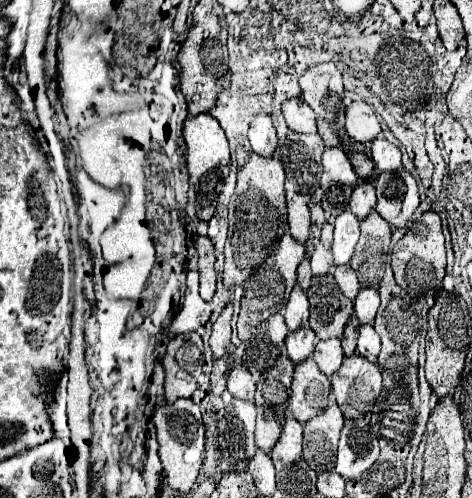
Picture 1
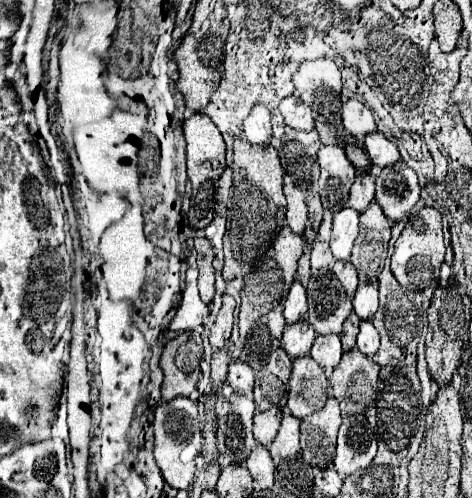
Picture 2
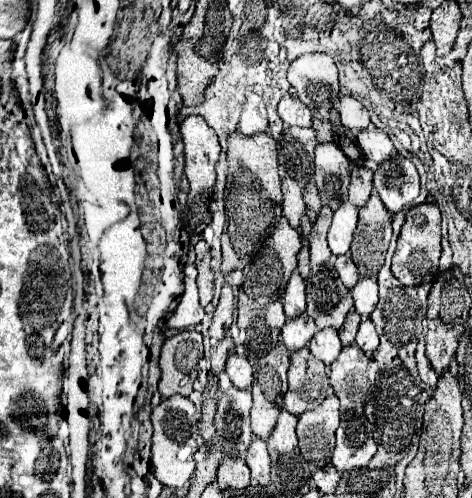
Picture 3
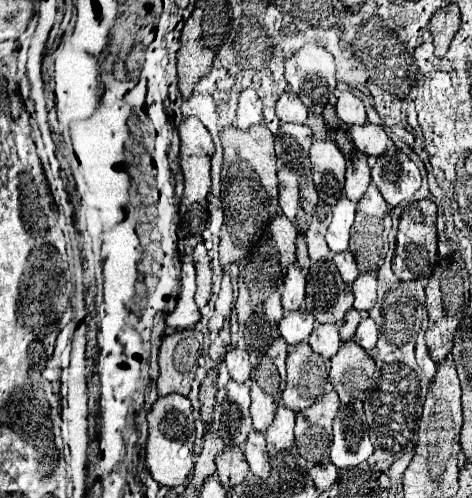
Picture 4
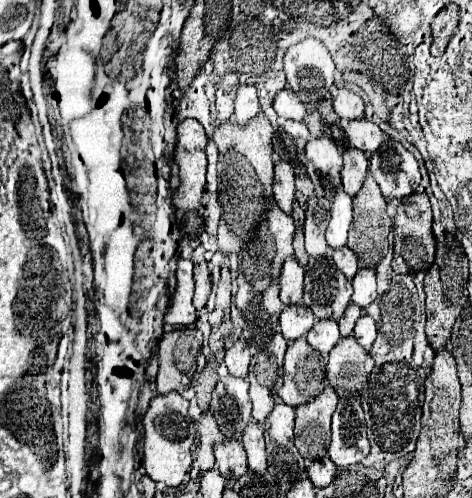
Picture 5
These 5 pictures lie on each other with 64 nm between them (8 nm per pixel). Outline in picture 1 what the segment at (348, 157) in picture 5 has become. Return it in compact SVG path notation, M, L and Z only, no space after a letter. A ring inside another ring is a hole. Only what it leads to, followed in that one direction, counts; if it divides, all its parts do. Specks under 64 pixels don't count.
M360 178L360 184L356 186L356 192L352 192L350 210L358 220L364 220L376 206L376 192L374 182Z

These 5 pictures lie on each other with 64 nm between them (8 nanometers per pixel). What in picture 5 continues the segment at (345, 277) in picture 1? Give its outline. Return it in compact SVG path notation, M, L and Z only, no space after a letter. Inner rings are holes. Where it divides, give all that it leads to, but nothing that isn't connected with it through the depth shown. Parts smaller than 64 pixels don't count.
M338 248L338 250L334 250L332 260L334 260L334 264L344 272L344 276L346 276L348 280L352 280L352 278L356 276L356 270L358 270L358 266L356 266L356 256L354 256L354 252L352 252L350 248Z

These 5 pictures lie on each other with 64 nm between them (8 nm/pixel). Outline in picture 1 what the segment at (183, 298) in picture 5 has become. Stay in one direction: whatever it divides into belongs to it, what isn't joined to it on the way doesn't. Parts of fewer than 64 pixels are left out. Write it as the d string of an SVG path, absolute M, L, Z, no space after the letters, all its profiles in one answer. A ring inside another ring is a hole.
M188 270L184 304L182 304L182 310L174 316L168 330L174 336L196 332L200 326L204 326L210 320L210 314L212 314L210 302L202 300L198 294L198 270Z

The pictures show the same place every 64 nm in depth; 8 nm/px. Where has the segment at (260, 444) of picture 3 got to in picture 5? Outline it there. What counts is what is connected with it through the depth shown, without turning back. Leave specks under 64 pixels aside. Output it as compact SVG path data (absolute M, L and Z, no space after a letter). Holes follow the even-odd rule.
M250 424L244 430L242 444L244 444L244 450L248 454L248 468L256 474L264 474L268 464L266 464L266 448L264 448L262 428L258 424Z

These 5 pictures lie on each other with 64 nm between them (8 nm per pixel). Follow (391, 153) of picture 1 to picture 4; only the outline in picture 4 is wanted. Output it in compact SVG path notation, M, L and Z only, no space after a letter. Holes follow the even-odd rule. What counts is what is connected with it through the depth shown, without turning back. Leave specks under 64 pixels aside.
M362 124L362 126L352 126L350 132L352 132L352 142L358 152L372 158L378 158L384 154L388 146L388 136L382 126Z

